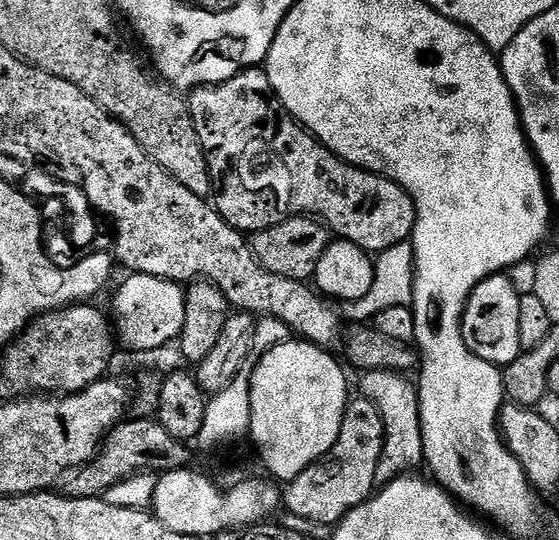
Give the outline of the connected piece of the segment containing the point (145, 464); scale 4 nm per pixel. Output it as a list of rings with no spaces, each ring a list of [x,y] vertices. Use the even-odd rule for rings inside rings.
[[[155,417],[132,418],[114,427],[100,445],[100,453],[79,470],[71,471],[63,479],[63,493],[70,498],[104,498],[110,488],[122,484],[135,474],[159,476],[171,470],[182,470],[192,458],[189,443],[170,436]]]

